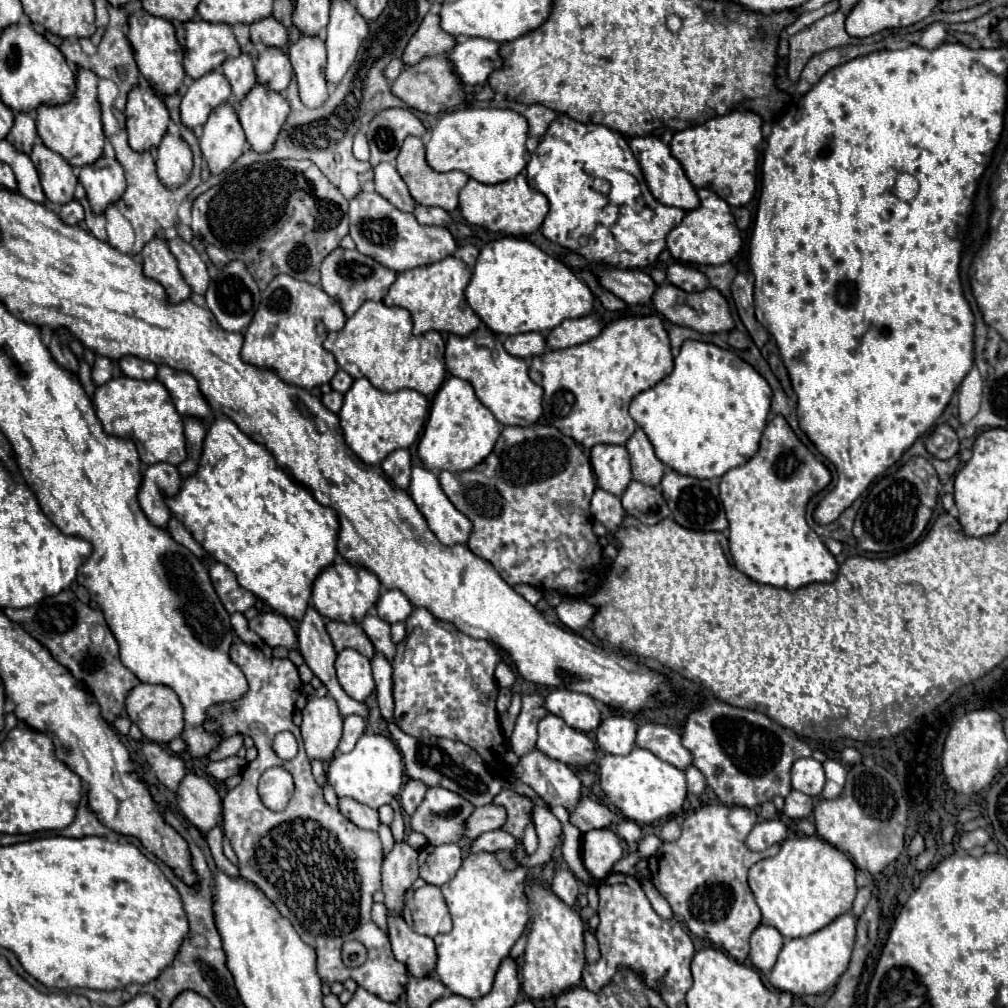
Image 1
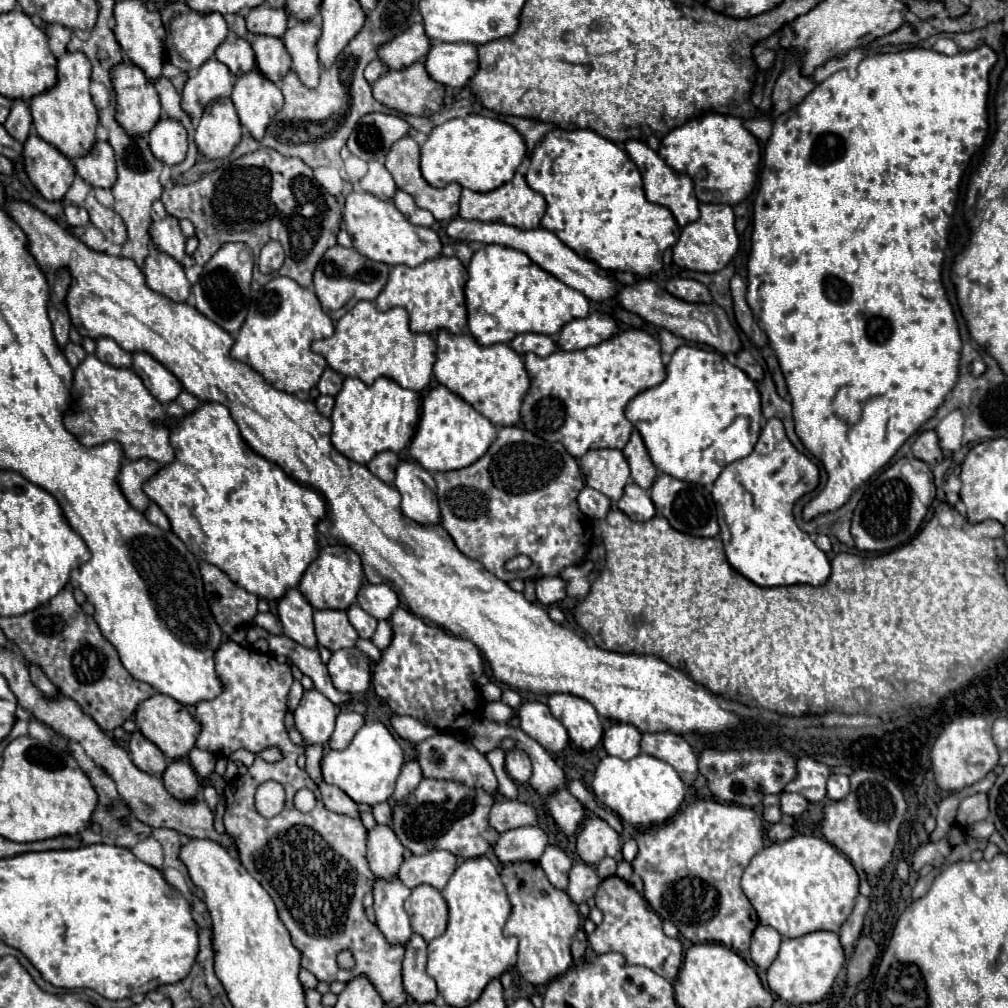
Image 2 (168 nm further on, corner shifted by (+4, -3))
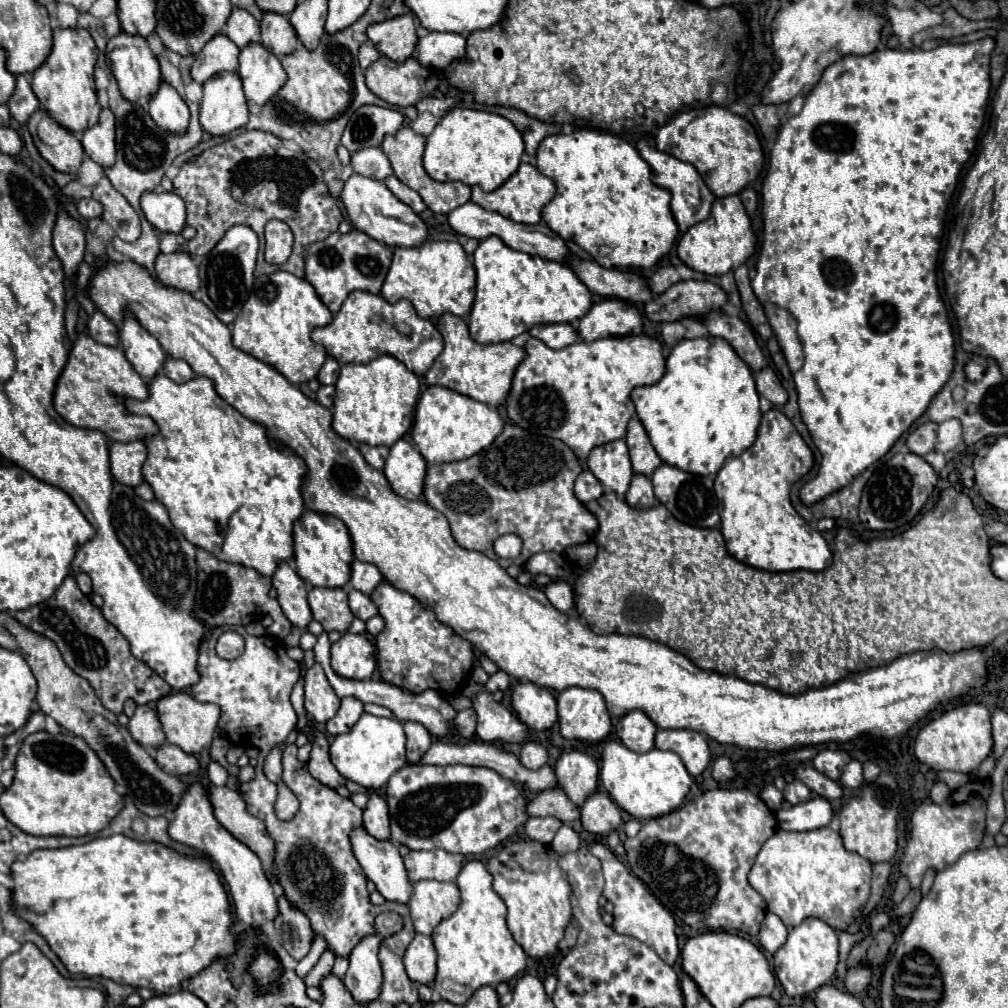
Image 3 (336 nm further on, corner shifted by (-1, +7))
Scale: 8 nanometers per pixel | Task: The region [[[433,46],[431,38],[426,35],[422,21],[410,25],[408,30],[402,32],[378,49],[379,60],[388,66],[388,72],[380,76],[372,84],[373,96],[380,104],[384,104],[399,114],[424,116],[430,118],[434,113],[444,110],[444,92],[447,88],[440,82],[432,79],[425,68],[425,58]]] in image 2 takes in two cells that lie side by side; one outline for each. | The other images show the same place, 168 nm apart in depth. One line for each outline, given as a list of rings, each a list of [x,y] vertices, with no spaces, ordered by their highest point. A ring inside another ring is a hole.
[[[420,21],[381,46],[378,49],[379,60],[382,60],[388,69],[402,70],[419,60],[425,61],[431,46],[433,42],[426,35],[424,25]]]
[[[419,60],[419,62],[414,62],[402,70],[389,69],[386,74],[380,76],[372,84],[372,92],[380,104],[397,110],[402,116],[408,114],[418,117],[424,116],[428,119],[434,113],[444,110],[445,106],[442,104],[444,104],[444,92],[447,92],[447,88],[440,82],[433,80],[425,68],[425,61]]]

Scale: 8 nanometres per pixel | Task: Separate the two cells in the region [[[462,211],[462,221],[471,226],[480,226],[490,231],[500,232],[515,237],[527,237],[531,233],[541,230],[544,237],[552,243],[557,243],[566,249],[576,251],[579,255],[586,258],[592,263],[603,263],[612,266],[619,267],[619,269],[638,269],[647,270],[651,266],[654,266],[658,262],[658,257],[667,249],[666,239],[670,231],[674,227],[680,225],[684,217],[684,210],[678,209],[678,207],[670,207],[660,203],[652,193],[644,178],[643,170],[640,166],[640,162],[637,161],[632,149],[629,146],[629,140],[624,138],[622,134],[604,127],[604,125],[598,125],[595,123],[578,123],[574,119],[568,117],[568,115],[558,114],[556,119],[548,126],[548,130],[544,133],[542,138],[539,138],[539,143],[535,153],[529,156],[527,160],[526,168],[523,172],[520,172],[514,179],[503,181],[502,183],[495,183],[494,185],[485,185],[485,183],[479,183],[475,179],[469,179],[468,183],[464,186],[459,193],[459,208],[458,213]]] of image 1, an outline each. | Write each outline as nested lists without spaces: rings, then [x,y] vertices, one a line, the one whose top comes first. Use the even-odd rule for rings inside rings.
[[[558,114],[556,119],[548,126],[548,130],[546,130],[544,136],[539,138],[535,153],[529,156],[524,172],[532,189],[540,191],[549,201],[548,214],[541,225],[541,232],[544,237],[552,241],[552,243],[557,243],[566,249],[576,251],[576,253],[579,253],[579,255],[582,255],[582,257],[592,263],[609,264],[619,267],[619,269],[650,269],[651,266],[657,264],[658,257],[660,257],[664,249],[667,249],[666,239],[668,234],[674,227],[680,225],[685,214],[683,209],[664,205],[652,196],[646,178],[644,178],[640,162],[637,161],[634,153],[632,153],[627,138],[624,138],[622,134],[616,131],[612,131],[612,129],[608,129],[608,127],[604,127],[604,125],[578,123],[578,121],[574,121],[574,119],[568,117],[568,115]]]
[[[520,172],[514,179],[485,185],[475,179],[469,179],[459,193],[458,213],[462,211],[462,221],[471,226],[480,226],[490,231],[500,232],[515,237],[527,237],[541,230],[549,210],[549,201],[540,191],[532,189],[525,172]]]

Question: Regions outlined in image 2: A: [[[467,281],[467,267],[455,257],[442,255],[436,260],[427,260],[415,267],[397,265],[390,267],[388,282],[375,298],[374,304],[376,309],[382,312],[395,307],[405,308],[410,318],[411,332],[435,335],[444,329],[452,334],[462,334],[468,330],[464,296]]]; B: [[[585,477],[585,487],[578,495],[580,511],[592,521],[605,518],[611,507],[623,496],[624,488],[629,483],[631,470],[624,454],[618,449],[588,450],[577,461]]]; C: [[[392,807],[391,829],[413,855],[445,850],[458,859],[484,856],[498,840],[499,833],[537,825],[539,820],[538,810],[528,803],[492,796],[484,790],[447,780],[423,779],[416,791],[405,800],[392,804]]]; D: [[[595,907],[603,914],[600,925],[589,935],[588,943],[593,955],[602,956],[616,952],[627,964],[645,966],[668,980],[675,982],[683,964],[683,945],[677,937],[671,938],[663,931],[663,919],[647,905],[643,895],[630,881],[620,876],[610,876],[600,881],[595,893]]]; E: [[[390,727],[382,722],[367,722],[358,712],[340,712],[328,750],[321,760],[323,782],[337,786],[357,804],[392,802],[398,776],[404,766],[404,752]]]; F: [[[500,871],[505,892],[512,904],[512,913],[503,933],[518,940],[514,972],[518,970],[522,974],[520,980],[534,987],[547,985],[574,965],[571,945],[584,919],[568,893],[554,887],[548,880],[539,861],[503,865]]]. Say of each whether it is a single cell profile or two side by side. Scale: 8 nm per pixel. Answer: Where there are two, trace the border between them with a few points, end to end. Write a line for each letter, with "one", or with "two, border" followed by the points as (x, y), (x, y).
A: one
B: two, border (585, 485), (587, 484), (601, 491), (613, 504)
C: two, border (496, 796), (491, 803), (487, 823), (498, 833)
D: one
E: two, border (365, 721), (355, 732), (347, 746), (343, 749), (332, 750)
F: one

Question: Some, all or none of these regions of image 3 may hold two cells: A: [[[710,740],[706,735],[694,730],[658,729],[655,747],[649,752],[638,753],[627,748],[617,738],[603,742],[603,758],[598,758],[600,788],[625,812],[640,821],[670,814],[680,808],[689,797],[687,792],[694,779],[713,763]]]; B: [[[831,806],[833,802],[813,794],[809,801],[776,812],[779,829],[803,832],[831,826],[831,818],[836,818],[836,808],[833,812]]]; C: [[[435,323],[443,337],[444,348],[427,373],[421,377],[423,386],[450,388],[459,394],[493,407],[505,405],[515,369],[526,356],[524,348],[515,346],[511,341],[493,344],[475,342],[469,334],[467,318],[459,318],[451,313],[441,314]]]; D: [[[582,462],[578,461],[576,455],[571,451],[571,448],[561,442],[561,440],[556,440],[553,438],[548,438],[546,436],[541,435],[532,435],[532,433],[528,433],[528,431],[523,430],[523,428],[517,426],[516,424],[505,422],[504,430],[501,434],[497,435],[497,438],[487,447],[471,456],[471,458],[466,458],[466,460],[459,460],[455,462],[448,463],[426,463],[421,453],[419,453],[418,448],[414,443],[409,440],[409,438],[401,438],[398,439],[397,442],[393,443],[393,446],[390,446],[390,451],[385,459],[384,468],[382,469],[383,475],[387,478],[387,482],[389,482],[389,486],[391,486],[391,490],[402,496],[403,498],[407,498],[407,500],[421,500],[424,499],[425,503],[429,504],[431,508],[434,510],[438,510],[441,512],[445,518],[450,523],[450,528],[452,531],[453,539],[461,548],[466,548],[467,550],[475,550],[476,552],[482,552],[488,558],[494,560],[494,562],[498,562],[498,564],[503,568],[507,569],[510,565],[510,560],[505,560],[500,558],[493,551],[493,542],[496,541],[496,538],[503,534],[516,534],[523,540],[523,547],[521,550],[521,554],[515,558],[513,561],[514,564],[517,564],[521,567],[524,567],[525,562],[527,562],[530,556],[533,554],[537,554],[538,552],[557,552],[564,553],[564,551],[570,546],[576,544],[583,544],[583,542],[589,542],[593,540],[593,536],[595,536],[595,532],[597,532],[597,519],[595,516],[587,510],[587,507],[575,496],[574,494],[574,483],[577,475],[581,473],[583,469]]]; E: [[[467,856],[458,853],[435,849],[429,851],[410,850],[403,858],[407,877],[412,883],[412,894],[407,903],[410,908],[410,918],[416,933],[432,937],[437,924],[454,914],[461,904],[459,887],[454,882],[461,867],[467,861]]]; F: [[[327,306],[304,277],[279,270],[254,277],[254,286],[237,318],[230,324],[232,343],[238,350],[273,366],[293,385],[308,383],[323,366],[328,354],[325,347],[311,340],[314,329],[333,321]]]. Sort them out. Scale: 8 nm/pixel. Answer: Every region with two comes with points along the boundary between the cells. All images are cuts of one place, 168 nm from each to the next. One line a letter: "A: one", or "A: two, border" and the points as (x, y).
A: two, border (655, 747), (673, 751), (693, 779)
B: one
C: one
D: two, border (426, 463), (423, 481), (422, 498)
E: two, border (453, 881), (428, 878), (412, 883)
F: one

